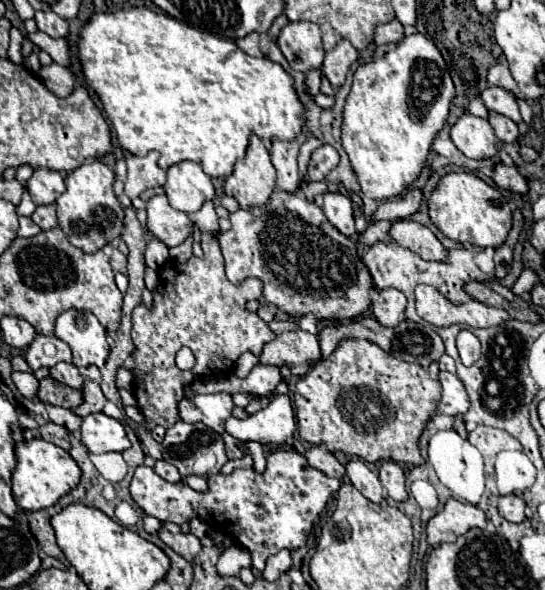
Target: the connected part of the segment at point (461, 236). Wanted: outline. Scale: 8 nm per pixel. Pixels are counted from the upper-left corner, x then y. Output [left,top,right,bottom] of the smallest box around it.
[428,172,512,248]

